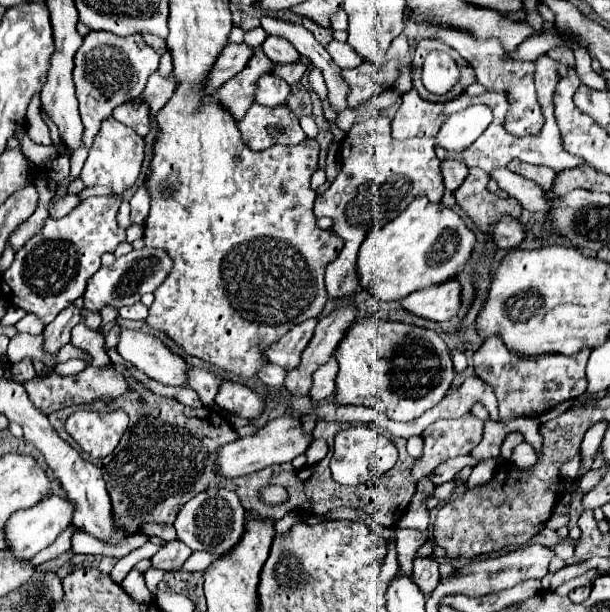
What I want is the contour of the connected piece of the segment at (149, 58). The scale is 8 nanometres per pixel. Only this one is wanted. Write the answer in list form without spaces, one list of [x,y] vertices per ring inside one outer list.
[[[90,31],[84,37],[84,43],[78,49],[76,59],[74,59],[74,83],[76,83],[76,97],[80,101],[84,137],[82,137],[82,149],[76,149],[70,155],[68,179],[56,183],[58,197],[64,197],[68,185],[76,177],[80,177],[80,171],[92,147],[94,135],[98,133],[100,123],[110,117],[110,91],[142,91],[146,87],[148,77],[158,69],[158,63],[160,63],[160,55],[150,45],[146,45],[142,35],[138,33],[128,35],[128,37],[118,37],[106,31]]]

